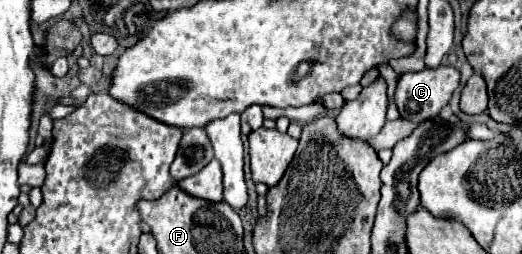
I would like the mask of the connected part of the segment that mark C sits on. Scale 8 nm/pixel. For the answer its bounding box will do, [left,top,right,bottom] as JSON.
[396,66,460,124]

